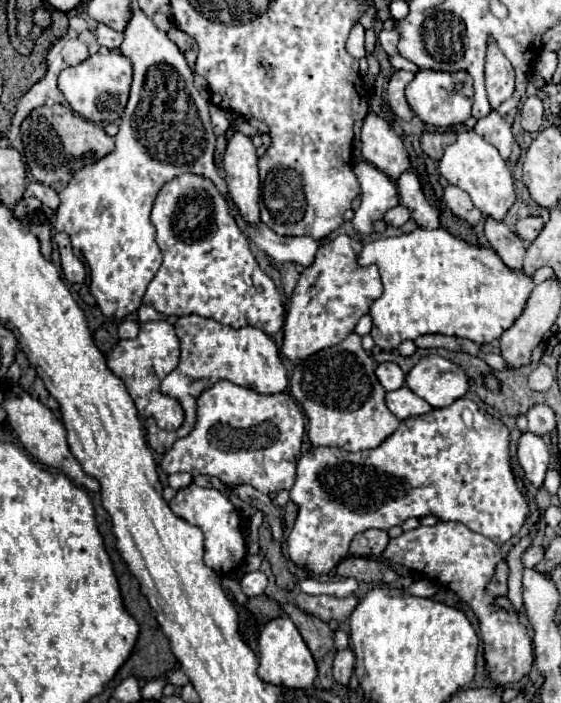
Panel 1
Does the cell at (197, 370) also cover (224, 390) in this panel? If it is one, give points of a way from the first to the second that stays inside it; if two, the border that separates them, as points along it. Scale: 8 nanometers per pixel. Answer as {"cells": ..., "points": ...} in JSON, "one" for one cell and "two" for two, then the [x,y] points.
{"cells":"two","points":[[190,433],[196,421],[197,397],[205,389],[212,387],[220,380],[228,379],[241,387],[248,387],[260,394],[270,395],[279,393]]}

